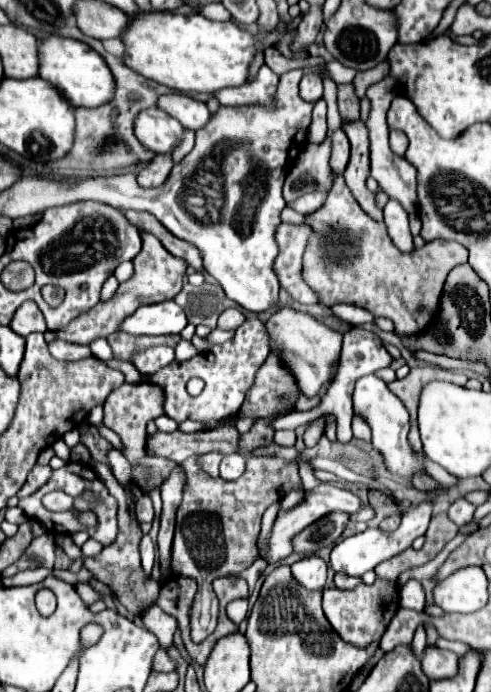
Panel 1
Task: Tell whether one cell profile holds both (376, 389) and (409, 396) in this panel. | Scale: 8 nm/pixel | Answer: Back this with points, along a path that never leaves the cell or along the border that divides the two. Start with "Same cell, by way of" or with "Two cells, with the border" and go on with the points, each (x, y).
Two cells, with the border (388, 385), (389, 390), (401, 400), (403, 406), (407, 408), (410, 414), (411, 433), (408, 435), (410, 446), (414, 452), (423, 453)

